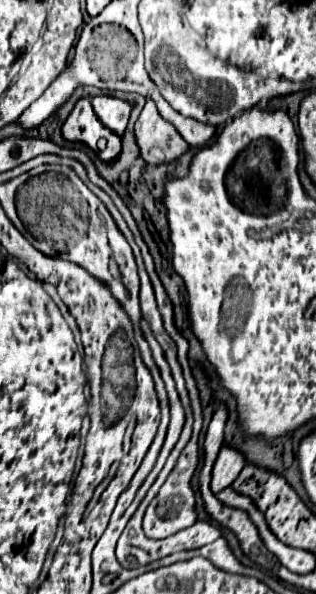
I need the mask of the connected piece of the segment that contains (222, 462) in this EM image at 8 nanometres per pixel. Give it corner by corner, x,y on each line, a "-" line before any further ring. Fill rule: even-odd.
222,447
214,469
212,469
212,483
210,489
212,493
220,493
220,489
226,489
234,483
234,479
240,475
242,467
246,465
244,457
240,457
240,453
236,453
236,449
228,449

